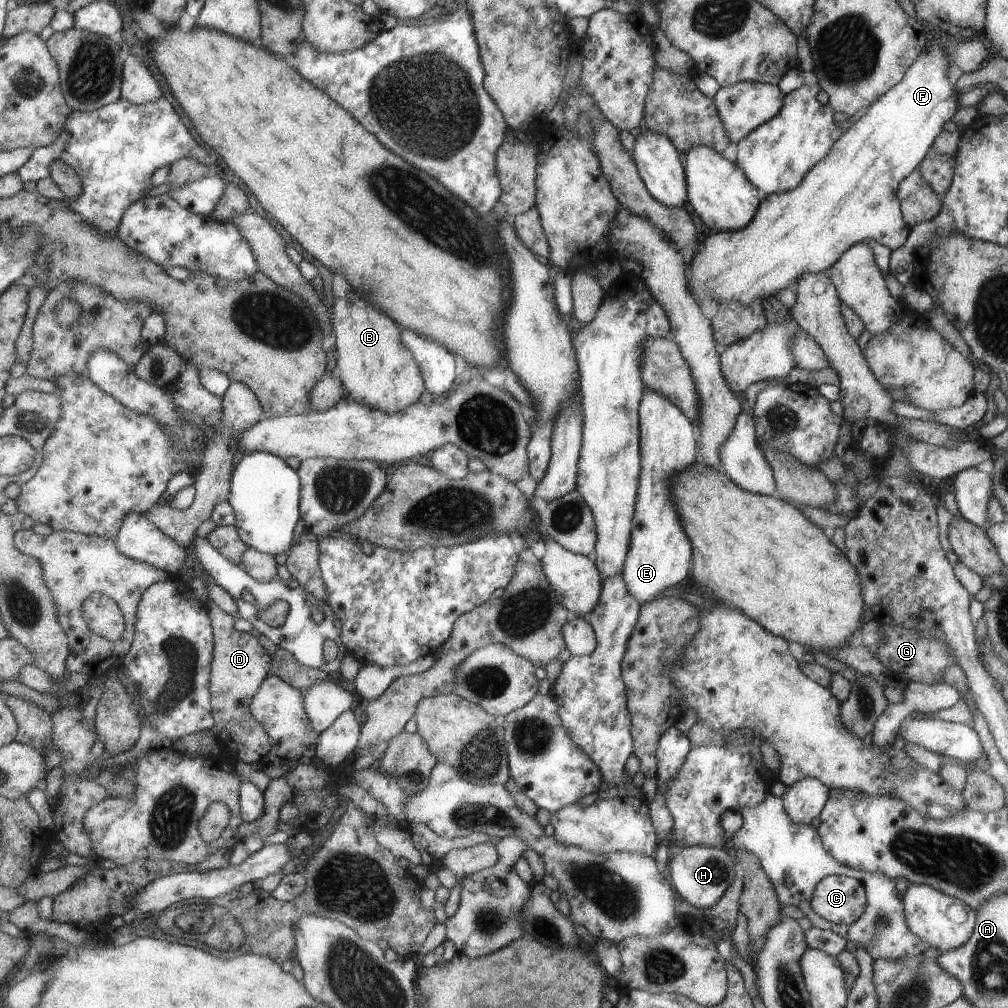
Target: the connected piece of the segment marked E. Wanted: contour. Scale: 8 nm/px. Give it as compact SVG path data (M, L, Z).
M643 393L643 398L638 404L638 449L641 469L641 492L636 493L637 496L641 496L641 500L637 500L637 528L633 528L633 548L628 548L620 575L623 577L624 583L628 587L628 591L632 593L634 597L636 597L638 604L641 604L647 603L648 600L656 598L655 594L665 588L669 588L669 586L677 587L677 582L679 582L679 580L683 580L687 574L690 574L689 568L691 568L692 559L692 548L689 546L689 540L687 540L687 536L685 536L685 532L683 532L681 524L679 524L679 520L677 520L677 512L675 512L673 502L671 502L671 498L669 498L669 496L671 496L671 492L669 492L667 480L669 480L669 476L671 476L671 474L675 474L675 472L683 472L687 467L693 466L693 458L695 458L695 434L693 434L693 426L691 426L691 422L687 420L687 417L684 415L684 413L681 412L681 410L678 409L668 398L663 397L659 393Z

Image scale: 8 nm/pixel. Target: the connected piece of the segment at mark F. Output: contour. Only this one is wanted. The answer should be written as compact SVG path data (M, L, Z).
M927 43L927 46L921 54L917 55L915 62L912 66L904 72L903 78L889 89L879 99L875 99L865 110L858 120L856 120L851 127L849 127L835 143L832 144L831 150L819 162L815 163L813 168L803 176L801 183L797 184L791 190L783 191L780 193L771 193L765 197L761 197L759 210L753 215L752 222L747 227L743 227L738 231L718 231L716 234L707 236L702 245L697 248L697 252L692 256L691 263L688 264L689 275L689 292L693 296L697 304L703 300L715 300L717 303L721 301L737 301L742 305L750 305L756 302L757 299L762 300L768 296L775 296L777 291L785 287L795 285L797 279L801 278L805 273L816 273L824 271L826 268L831 267L833 263L847 251L852 244L859 243L860 241L876 240L879 244L887 246L889 250L893 250L901 246L908 236L909 226L903 219L903 213L900 209L900 201L896 196L896 188L903 182L913 169L919 166L926 154L929 154L933 140L940 134L942 124L949 121L952 114L956 111L957 92L953 90L954 85L947 79L948 58L942 52L939 46Z

